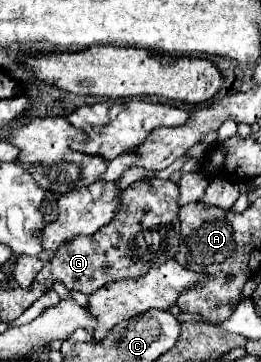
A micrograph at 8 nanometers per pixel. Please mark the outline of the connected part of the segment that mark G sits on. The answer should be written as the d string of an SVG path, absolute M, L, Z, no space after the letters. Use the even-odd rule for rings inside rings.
M141 179L131 183L121 193L121 207L117 209L111 223L101 227L95 235L79 235L65 241L57 249L53 259L41 269L35 281L45 285L53 281L63 281L71 291L93 293L105 283L111 283L113 279L129 279L129 277L137 279L137 275L149 271L149 267L159 259L157 253L151 253L149 249L165 249L165 261L173 259L179 247L177 199L179 199L179 187L173 181ZM159 227L161 227L159 243L145 241L145 235Z

